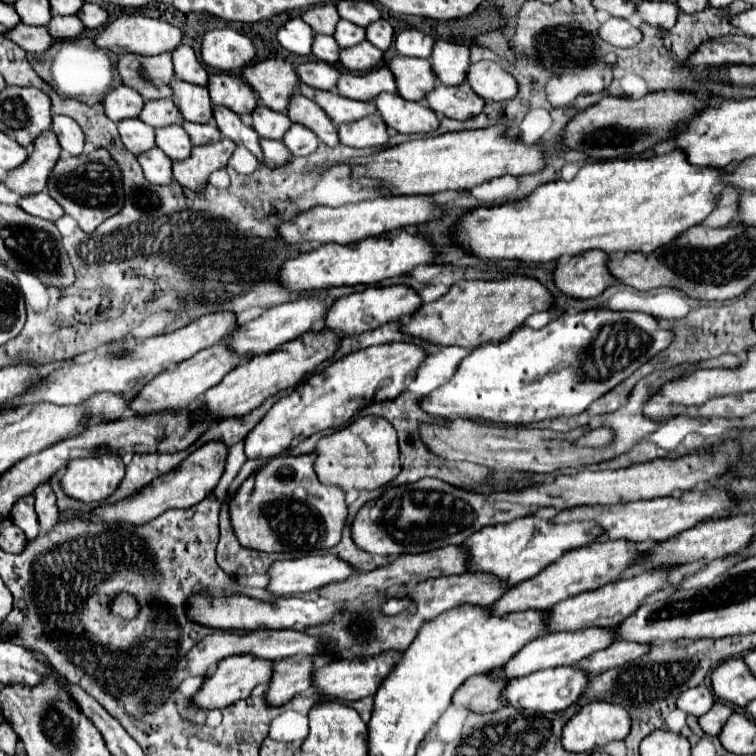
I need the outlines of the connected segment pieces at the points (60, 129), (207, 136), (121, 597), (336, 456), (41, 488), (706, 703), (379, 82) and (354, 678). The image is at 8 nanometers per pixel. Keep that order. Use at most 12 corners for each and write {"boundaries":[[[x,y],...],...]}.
{"boundaries":[[[55,115],[51,129],[63,153],[81,155],[85,133],[75,119]],[[185,121],[193,145],[209,145],[221,139],[213,123]],[[129,593],[109,601],[109,613],[119,619],[137,619],[141,603]],[[361,417],[317,443],[317,477],[371,491],[401,473],[387,419]],[[49,483],[35,489],[35,511],[41,531],[59,521],[55,493]],[[705,685],[687,689],[677,707],[695,717],[715,705],[715,695]],[[389,67],[361,75],[345,71],[337,91],[347,99],[373,101],[397,93]],[[401,651],[337,659],[313,673],[321,695],[357,701],[375,695]]]}

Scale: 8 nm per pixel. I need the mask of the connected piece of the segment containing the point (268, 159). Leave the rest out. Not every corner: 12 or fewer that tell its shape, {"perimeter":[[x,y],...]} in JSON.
{"perimeter":[[261,139],[263,163],[271,169],[291,161],[281,141]]}

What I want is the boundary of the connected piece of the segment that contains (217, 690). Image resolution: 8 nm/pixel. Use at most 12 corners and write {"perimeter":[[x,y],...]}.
{"perimeter":[[225,657],[193,703],[223,709],[269,685],[273,661]]}

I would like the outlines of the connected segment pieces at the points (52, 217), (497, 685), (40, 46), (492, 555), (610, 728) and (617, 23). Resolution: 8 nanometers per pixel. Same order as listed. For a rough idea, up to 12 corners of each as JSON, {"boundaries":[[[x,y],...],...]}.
{"boundaries":[[[37,193],[19,201],[29,215],[57,221],[65,215],[51,195]],[[473,675],[453,695],[477,713],[503,707],[507,679]],[[23,23],[7,37],[27,53],[43,53],[53,43],[47,27]],[[537,515],[483,527],[469,571],[517,585],[601,537],[595,521]],[[589,703],[563,727],[567,751],[623,741],[631,715],[617,703]],[[619,17],[603,23],[599,35],[615,47],[635,47],[637,27]]]}

